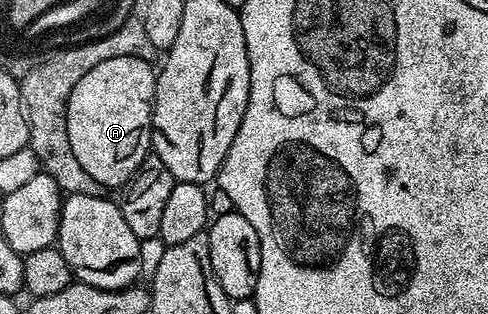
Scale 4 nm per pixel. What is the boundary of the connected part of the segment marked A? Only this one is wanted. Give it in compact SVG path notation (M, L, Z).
M138 58L104 59L72 88L67 100L67 131L72 152L96 183L125 186L152 149L153 64Z

